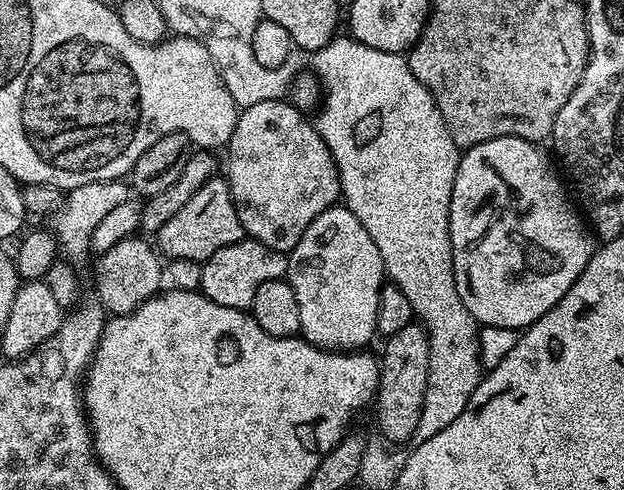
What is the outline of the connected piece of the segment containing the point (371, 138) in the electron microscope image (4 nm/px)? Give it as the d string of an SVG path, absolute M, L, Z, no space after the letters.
M342 35L325 44L316 53L318 61L312 65L324 93L316 112L316 127L336 162L344 207L360 218L360 226L368 230L372 242L376 242L376 250L380 250L389 283L407 296L415 317L426 330L430 347L428 386L424 390L424 406L413 439L427 440L464 414L484 375L478 350L480 325L472 318L468 306L460 302L450 245L450 203L460 150L452 142L452 134L432 94L420 86L403 53L364 48L349 35Z

